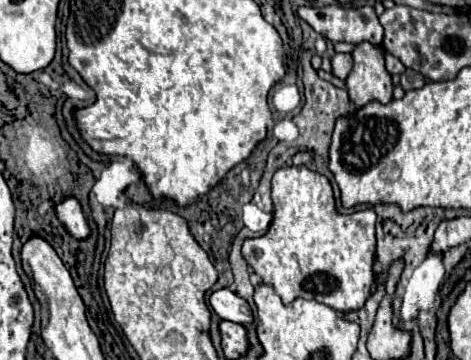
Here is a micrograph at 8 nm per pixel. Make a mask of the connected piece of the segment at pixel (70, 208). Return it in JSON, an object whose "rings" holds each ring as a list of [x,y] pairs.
{"rings":[[[64,198],[60,204],[56,204],[56,214],[64,228],[78,240],[86,238],[90,234],[90,228],[86,224],[86,218],[82,214],[82,206],[76,198]]]}

